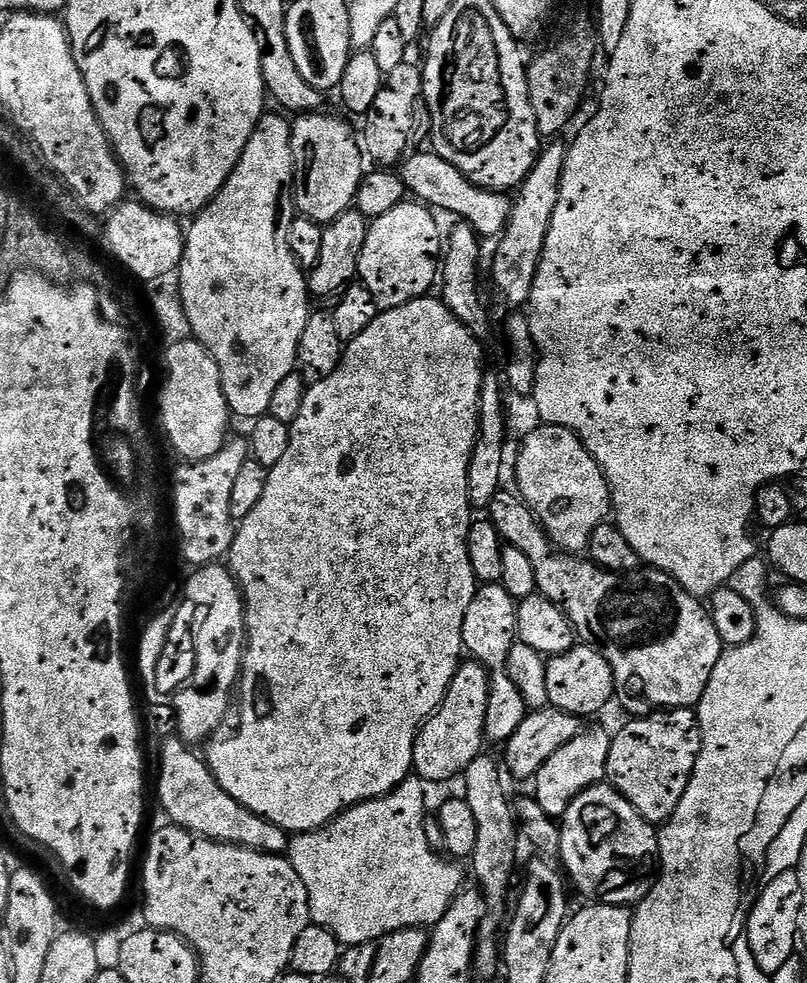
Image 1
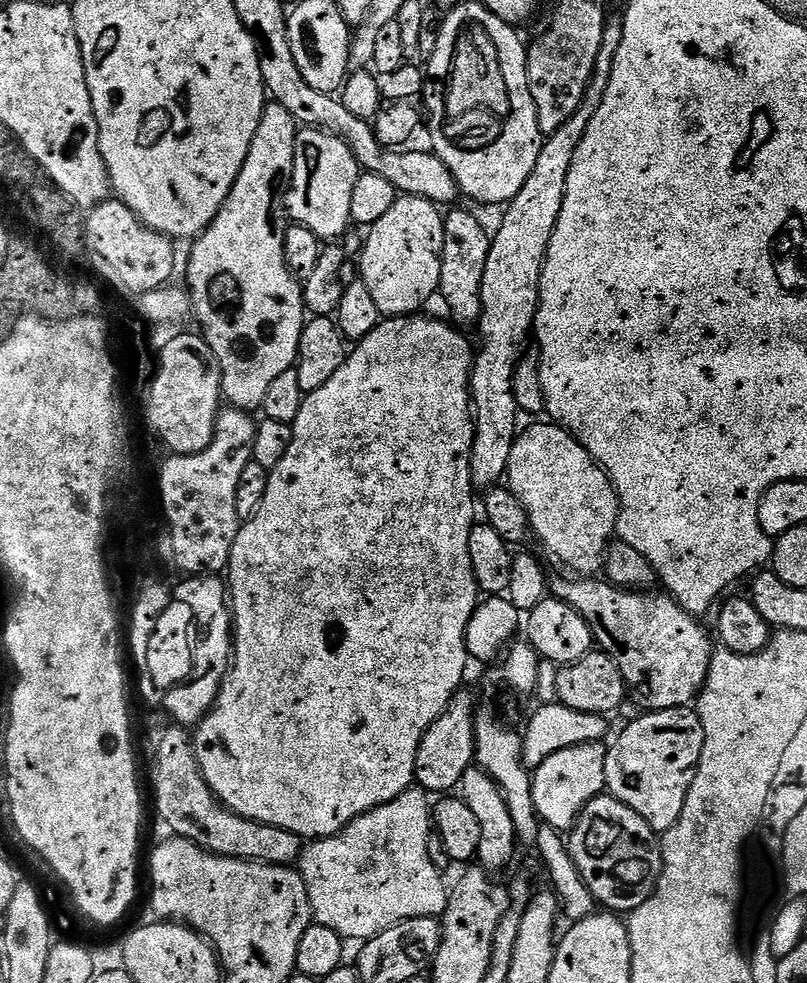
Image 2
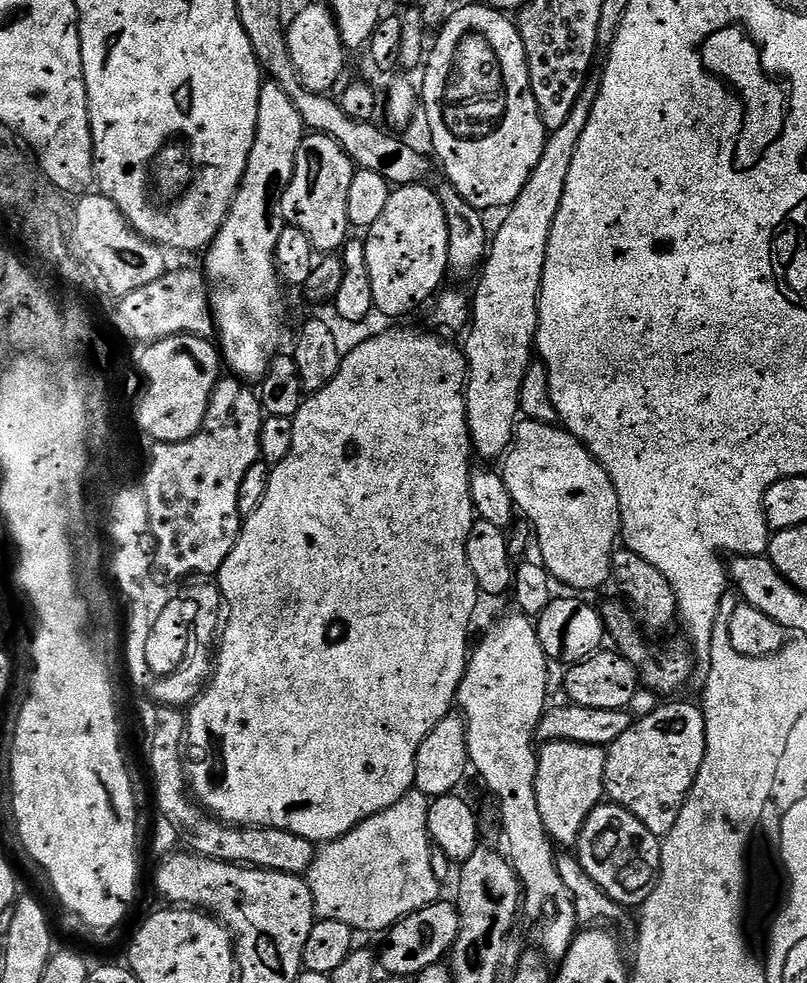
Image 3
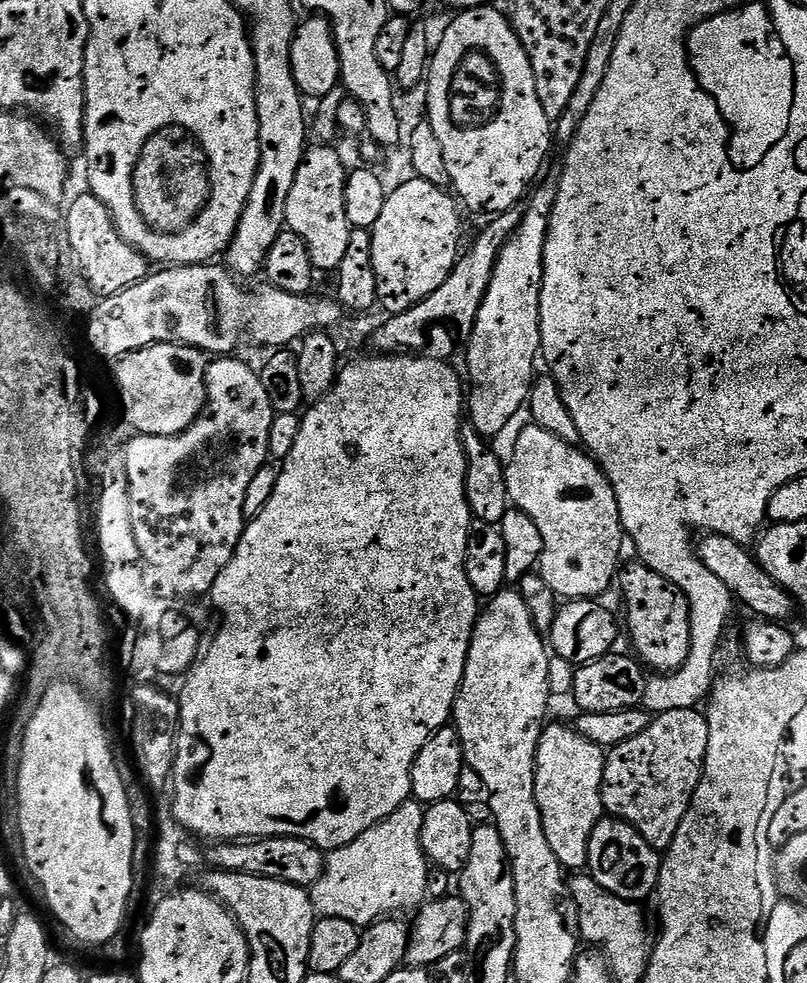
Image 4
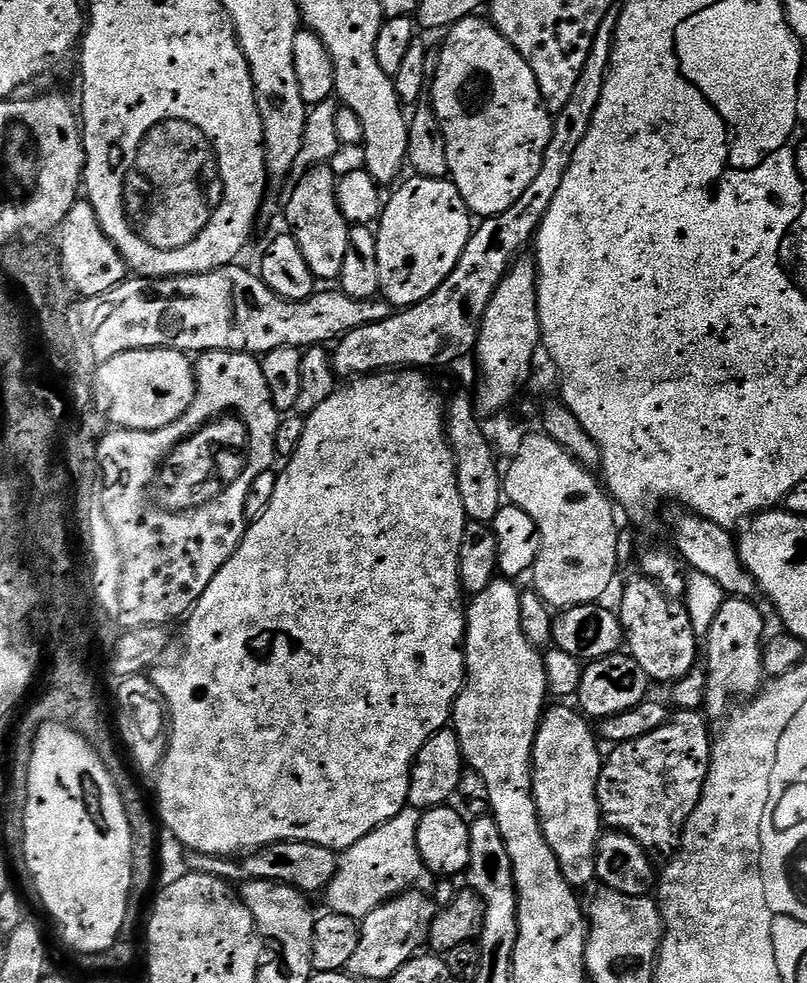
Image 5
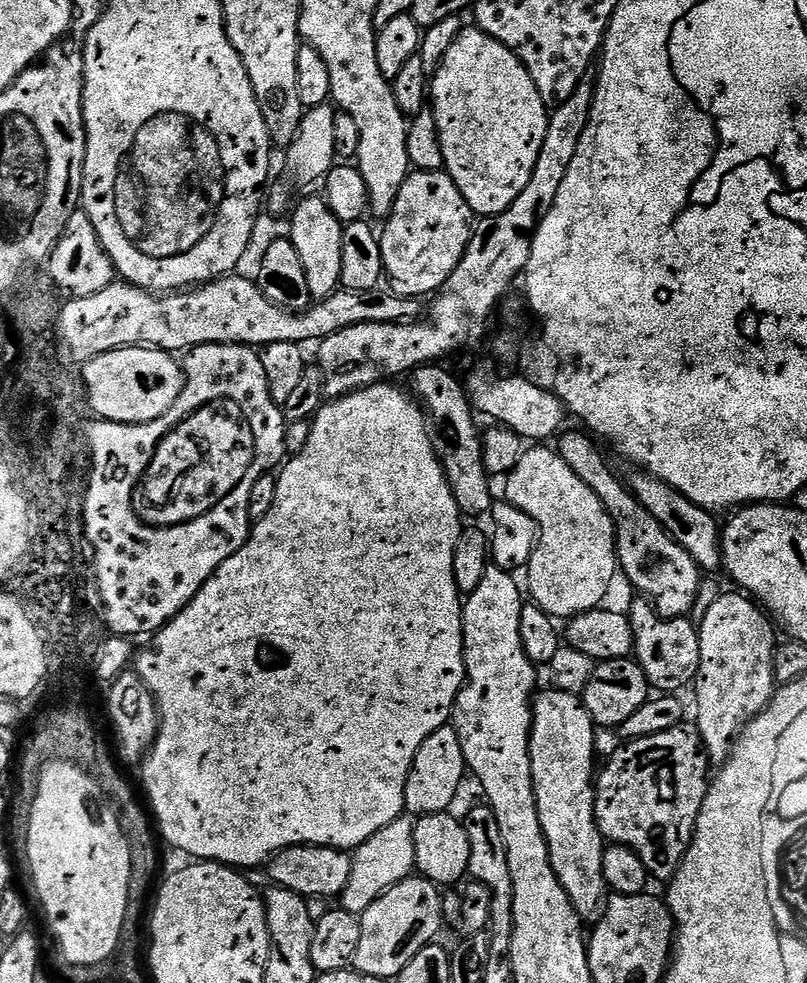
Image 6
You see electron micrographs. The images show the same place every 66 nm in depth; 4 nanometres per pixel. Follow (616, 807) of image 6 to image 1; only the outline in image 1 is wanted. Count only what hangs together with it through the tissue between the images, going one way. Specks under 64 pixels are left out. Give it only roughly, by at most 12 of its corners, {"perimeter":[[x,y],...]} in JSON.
{"perimeter":[[690,708],[629,719],[607,779],[653,826],[684,800],[700,753]]}

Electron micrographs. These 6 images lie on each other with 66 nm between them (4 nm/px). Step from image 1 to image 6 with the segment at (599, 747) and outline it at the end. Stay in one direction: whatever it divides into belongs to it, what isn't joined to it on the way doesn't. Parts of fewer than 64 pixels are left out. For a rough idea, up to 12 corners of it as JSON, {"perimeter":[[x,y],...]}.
{"perimeter":[[579,695],[532,702],[532,785],[550,866],[580,917],[606,896],[598,729]]}

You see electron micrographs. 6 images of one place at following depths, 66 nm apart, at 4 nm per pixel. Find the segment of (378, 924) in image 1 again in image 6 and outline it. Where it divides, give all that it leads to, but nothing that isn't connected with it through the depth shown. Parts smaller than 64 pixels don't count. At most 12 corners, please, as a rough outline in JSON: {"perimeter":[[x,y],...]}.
{"perimeter":[[402,815],[351,853],[342,906],[365,912],[416,867]]}

